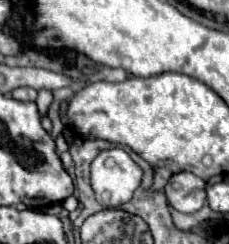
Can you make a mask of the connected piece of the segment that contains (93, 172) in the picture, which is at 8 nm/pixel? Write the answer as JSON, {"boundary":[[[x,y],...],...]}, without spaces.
{"boundary":[[[122,148],[102,150],[90,164],[90,182],[96,200],[106,208],[118,208],[130,202],[140,180],[140,166]]]}

